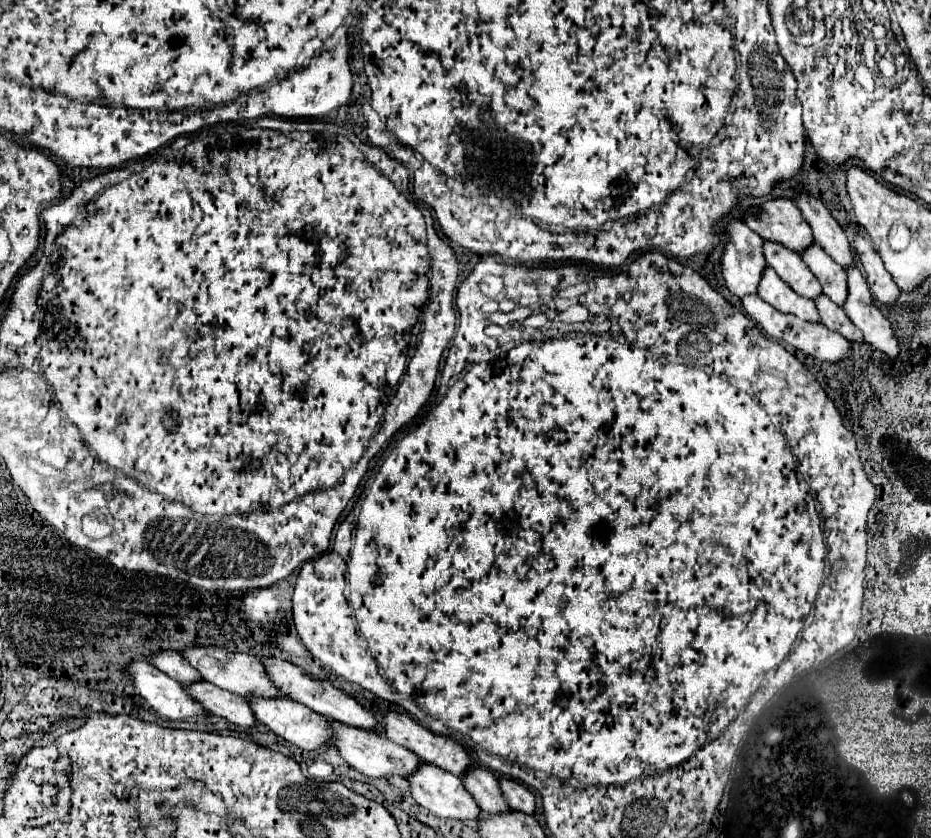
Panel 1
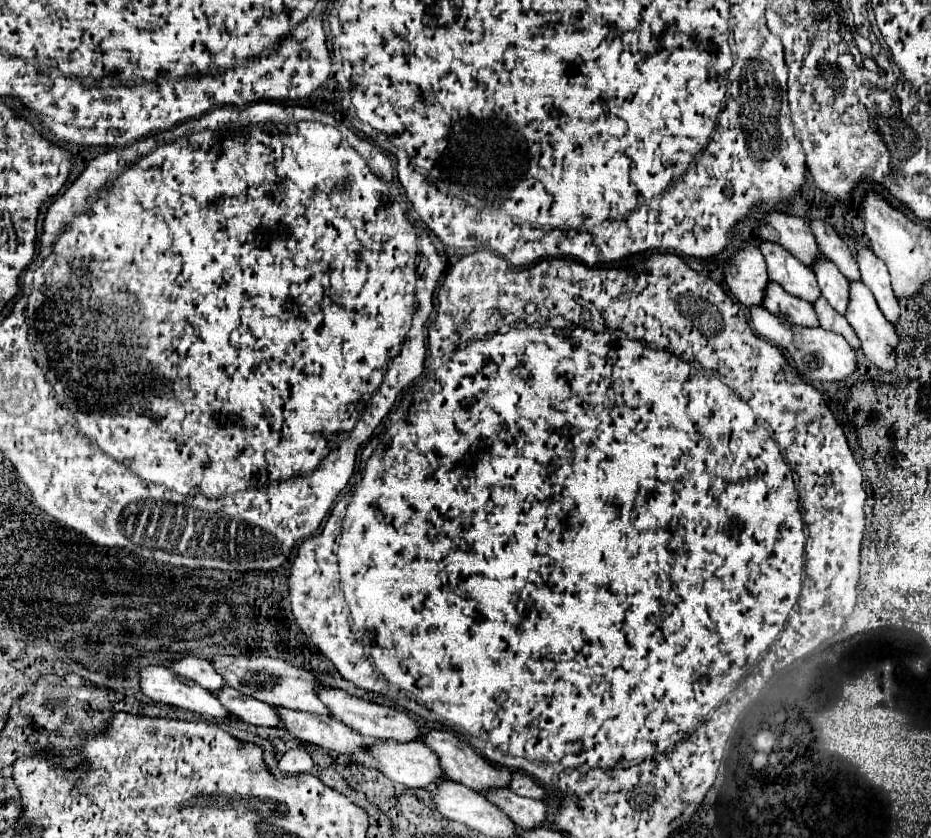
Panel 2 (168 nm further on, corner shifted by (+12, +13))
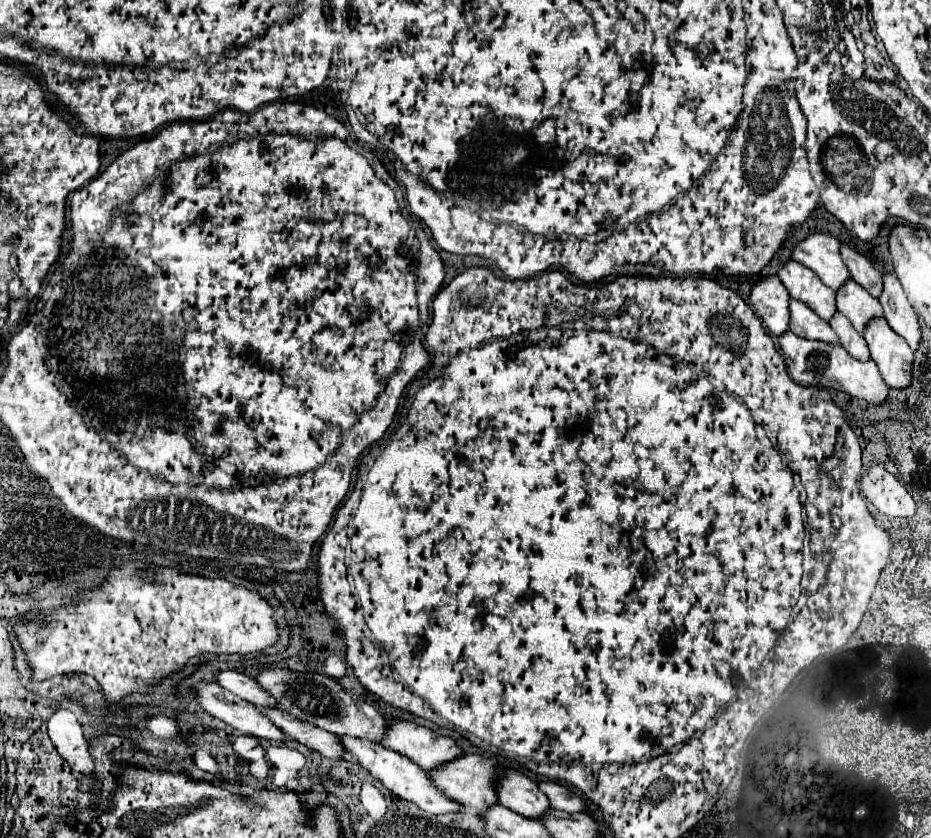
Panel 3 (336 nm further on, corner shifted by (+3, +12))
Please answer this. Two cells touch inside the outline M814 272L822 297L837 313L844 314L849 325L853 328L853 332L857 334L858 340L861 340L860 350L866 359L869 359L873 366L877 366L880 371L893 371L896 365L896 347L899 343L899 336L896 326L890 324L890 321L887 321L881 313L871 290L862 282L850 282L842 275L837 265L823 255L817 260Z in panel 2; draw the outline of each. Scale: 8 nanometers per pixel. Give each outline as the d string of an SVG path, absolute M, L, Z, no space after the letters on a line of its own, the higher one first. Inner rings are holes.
M823 255L817 260L814 272L822 297L837 313L846 313L850 301L850 281L842 275L835 263Z
M850 282L850 301L844 316L853 328L853 332L857 334L858 340L861 340L860 350L866 359L869 359L873 366L877 366L880 371L893 371L896 365L896 347L899 343L896 326L885 319L877 302L875 302L875 297L871 294L871 290L864 283Z

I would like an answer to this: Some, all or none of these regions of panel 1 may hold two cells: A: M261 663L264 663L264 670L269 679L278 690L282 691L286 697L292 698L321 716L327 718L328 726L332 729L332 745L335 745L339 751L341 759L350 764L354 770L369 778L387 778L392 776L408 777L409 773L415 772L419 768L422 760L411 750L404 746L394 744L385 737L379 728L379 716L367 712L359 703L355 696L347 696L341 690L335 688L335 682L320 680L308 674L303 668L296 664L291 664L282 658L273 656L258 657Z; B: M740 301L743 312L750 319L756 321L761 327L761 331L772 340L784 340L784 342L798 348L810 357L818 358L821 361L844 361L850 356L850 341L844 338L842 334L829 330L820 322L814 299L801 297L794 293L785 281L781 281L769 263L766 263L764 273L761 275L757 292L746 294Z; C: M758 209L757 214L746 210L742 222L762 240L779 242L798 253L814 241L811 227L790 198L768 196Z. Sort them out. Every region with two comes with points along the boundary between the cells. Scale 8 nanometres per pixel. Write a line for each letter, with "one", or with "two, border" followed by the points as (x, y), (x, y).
A: two, border (327, 719), (333, 719), (361, 728), (376, 729)
B: two, border (756, 293), (774, 308), (793, 313), (805, 320), (819, 321)
C: one

